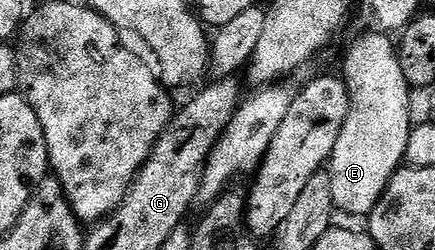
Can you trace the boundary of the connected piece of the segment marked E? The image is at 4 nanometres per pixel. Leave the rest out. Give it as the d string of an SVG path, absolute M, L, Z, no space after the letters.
M370 31L362 36L348 51L344 61L343 80L349 87L350 111L340 136L336 139L333 155L328 162L332 179L332 197L335 208L342 214L369 216L391 181L392 175L405 160L408 135L414 119L410 115L412 90L400 68L397 48L393 38L380 31Z

